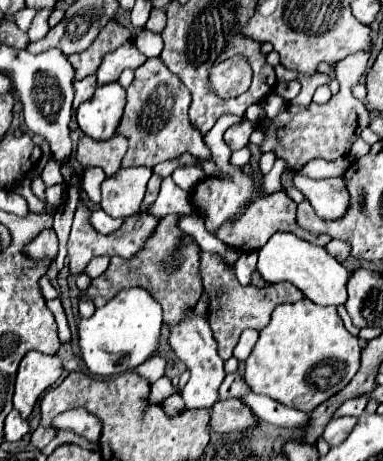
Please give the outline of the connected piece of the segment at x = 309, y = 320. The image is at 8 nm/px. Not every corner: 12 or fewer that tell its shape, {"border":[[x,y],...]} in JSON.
{"border":[[281,304],[245,360],[255,394],[313,412],[361,348],[333,306]]}

